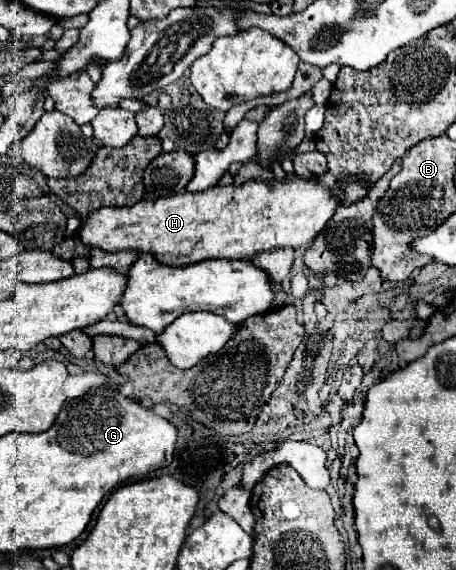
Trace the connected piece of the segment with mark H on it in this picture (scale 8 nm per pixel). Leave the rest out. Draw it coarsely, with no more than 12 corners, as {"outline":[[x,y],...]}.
{"outline":[[317,178],[99,208],[77,234],[165,266],[309,246]]}

